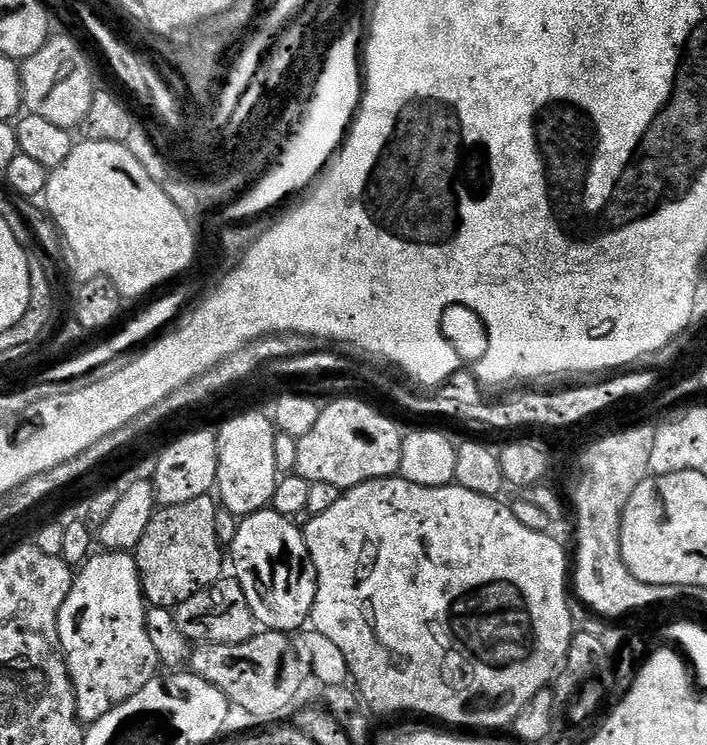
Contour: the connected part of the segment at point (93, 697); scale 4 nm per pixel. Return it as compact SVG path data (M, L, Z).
M97 551L75 573L70 594L56 619L56 629L76 695L76 714L85 725L91 726L98 718L110 714L110 710L134 698L146 682L156 679L161 662L154 650L154 642L150 642L147 617L144 588L140 584L140 571L132 552Z

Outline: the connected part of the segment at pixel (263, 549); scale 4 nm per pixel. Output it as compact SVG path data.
M263 510L243 517L237 523L237 534L230 545L230 564L236 570L235 579L246 594L251 612L263 629L294 634L309 623L317 598L317 570L308 553L302 529L292 523L289 517L273 510Z

